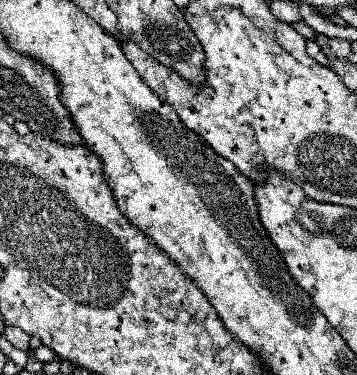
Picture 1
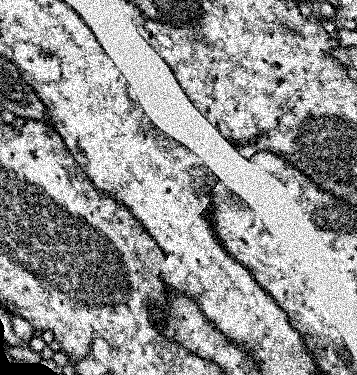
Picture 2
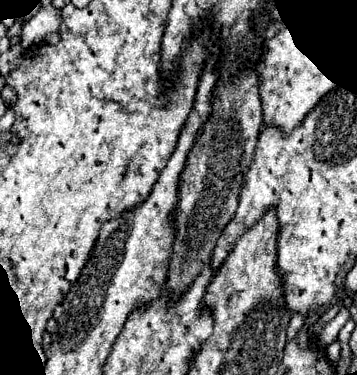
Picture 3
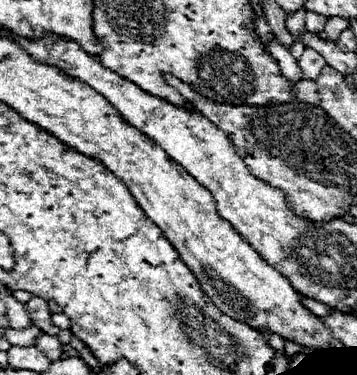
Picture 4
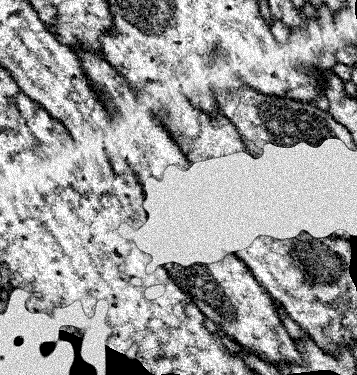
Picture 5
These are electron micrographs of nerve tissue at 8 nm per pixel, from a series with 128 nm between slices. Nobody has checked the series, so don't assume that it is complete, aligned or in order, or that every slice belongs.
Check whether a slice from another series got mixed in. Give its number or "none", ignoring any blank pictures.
none

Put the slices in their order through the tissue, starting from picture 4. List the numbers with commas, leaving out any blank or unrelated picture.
4, 5, 3, 1, 2

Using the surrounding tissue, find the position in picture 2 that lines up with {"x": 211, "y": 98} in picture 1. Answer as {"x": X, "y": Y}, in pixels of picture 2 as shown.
{"x": 228, "y": 80}

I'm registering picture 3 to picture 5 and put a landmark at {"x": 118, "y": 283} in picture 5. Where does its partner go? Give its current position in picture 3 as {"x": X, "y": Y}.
{"x": 49, "y": 213}

